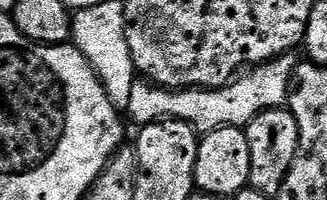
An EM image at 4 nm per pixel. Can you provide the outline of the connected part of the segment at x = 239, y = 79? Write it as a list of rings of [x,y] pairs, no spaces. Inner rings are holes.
[[[286,54],[271,60],[267,64],[258,64],[238,75],[224,88],[187,88],[170,90],[159,88],[152,82],[134,82],[131,86],[131,102],[127,116],[137,126],[156,124],[158,120],[182,120],[198,133],[204,134],[216,128],[244,128],[251,123],[260,112],[269,108],[280,108],[289,98],[289,81],[293,79],[295,60]]]

